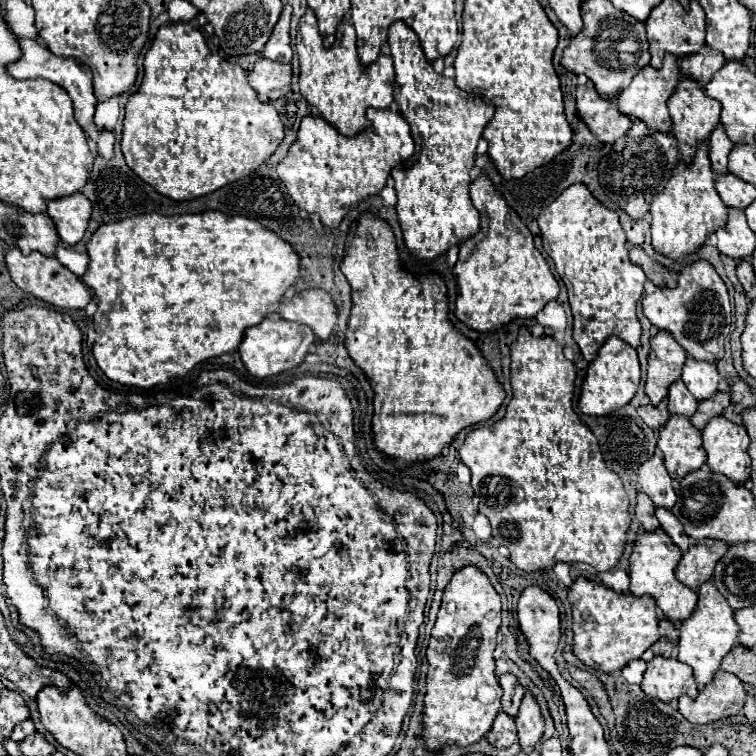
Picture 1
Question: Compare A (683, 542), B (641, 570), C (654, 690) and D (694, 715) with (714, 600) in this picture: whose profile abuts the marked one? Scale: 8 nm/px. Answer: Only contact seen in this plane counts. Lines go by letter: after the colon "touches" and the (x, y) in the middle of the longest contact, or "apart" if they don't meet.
A: apart
B: touches (694, 610)
C: touches (691, 668)
D: touches (712, 680)

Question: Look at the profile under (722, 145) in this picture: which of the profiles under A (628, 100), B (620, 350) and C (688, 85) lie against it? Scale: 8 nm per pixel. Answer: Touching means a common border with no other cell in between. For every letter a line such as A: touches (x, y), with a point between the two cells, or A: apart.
A: apart
B: apart
C: touches (711, 133)

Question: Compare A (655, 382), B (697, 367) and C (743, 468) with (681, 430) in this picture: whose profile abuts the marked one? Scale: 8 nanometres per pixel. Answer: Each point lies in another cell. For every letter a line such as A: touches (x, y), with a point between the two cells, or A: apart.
A: apart
B: apart
C: touches (703, 447)

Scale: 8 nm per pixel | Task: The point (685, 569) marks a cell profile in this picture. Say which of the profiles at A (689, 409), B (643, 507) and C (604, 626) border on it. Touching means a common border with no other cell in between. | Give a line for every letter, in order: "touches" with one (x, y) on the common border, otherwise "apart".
A: apart
B: apart
C: apart

